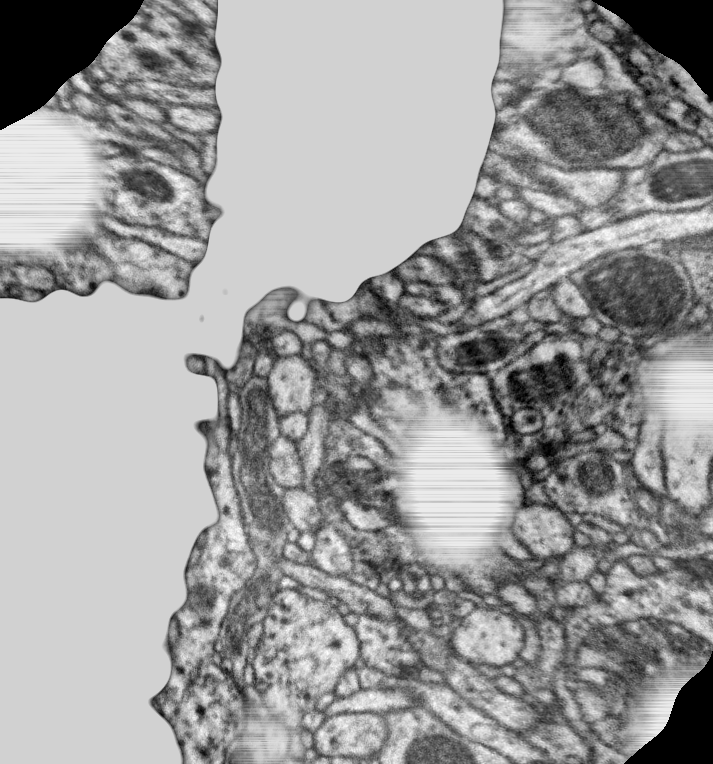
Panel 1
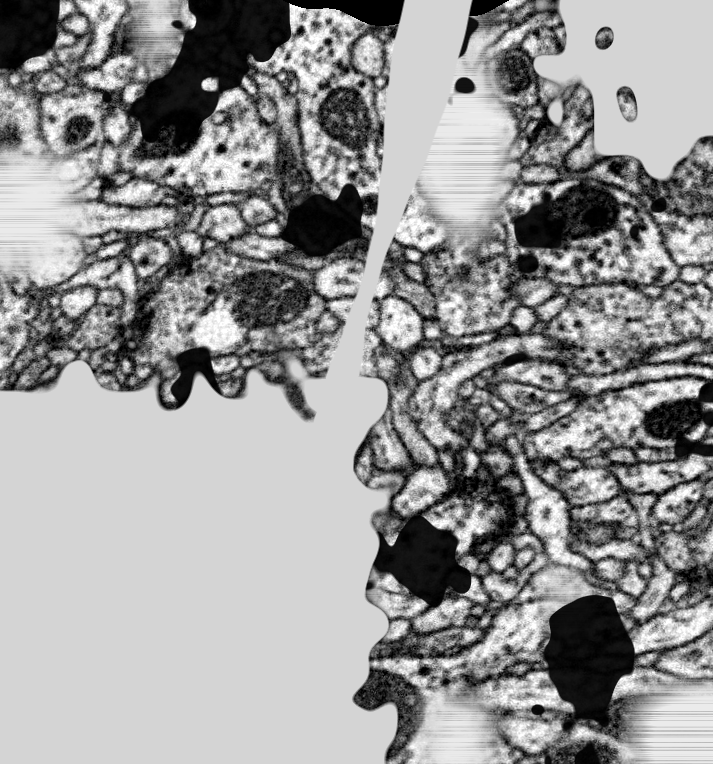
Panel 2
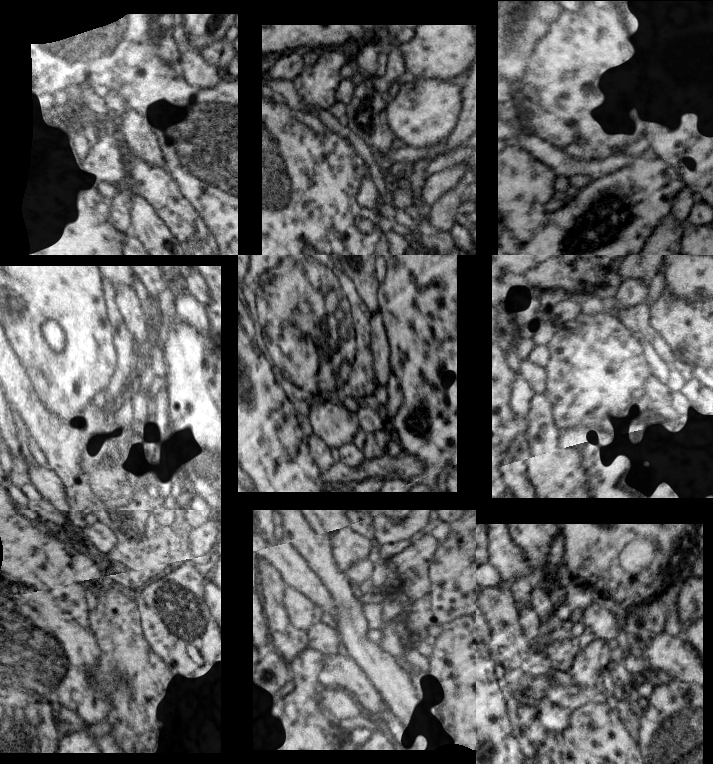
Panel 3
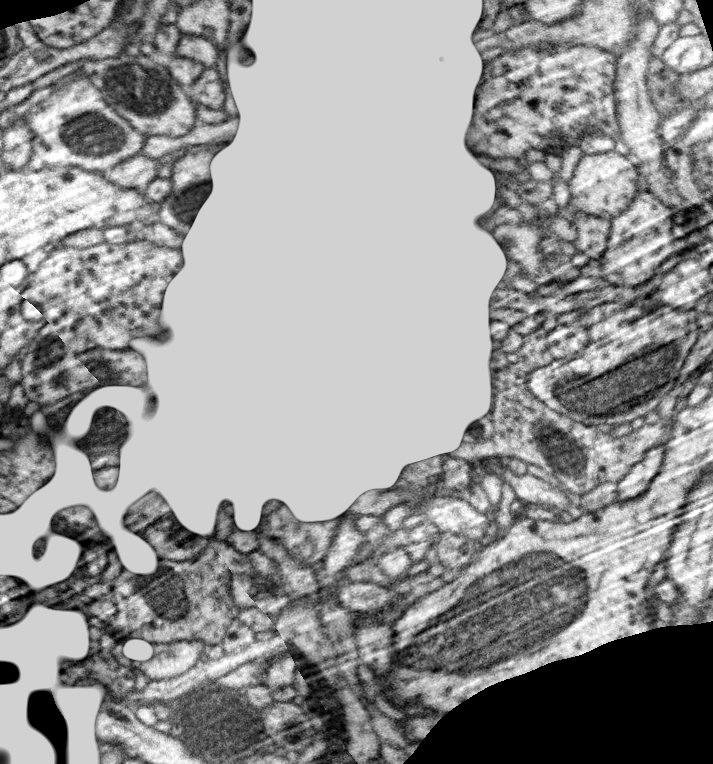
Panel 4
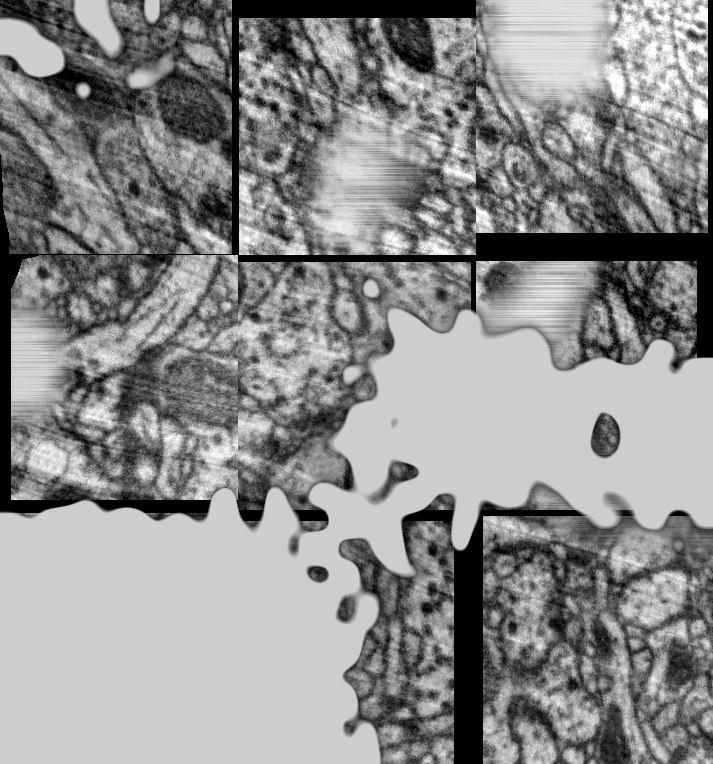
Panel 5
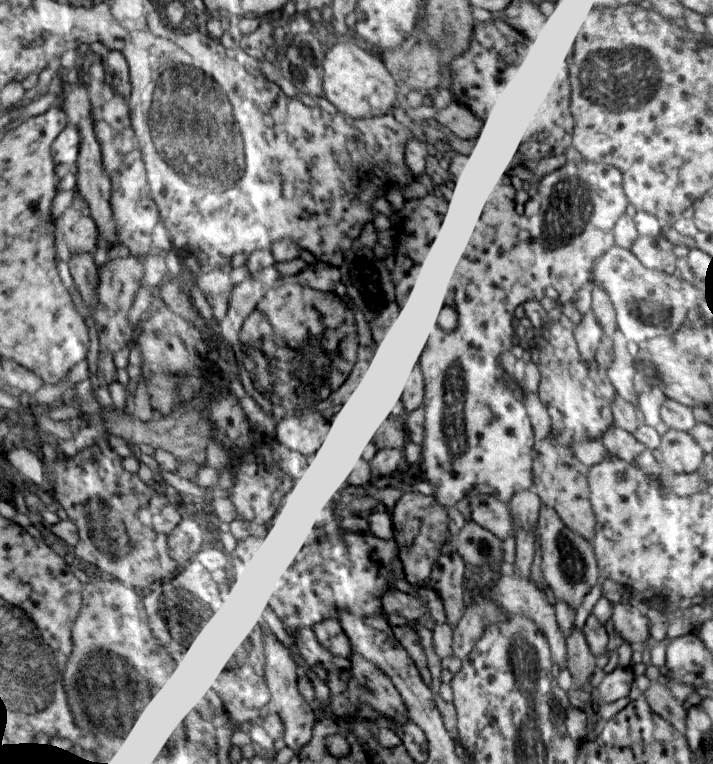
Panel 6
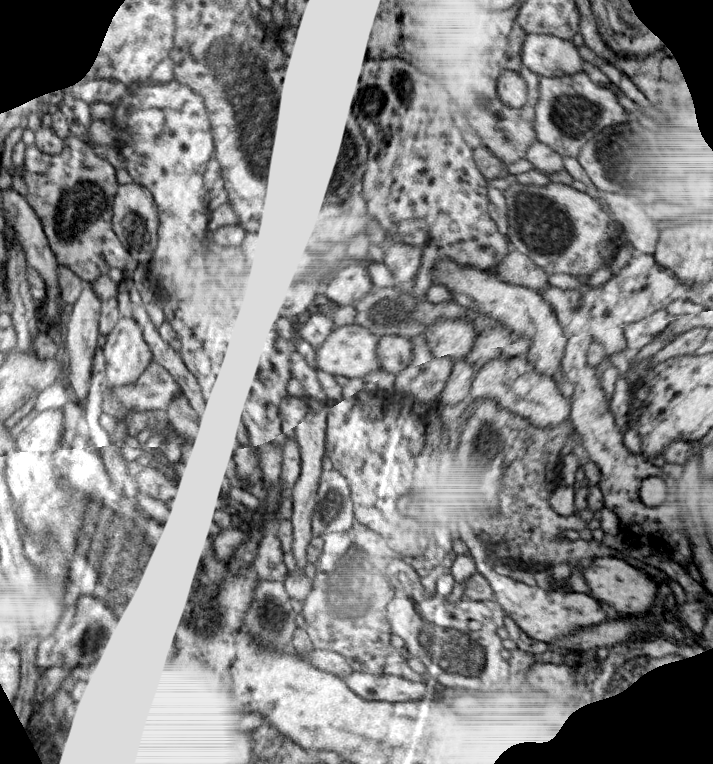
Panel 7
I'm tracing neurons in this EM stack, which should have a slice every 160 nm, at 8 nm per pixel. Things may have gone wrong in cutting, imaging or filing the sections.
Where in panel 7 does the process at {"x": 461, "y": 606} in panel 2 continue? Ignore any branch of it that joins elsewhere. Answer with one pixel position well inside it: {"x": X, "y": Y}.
{"x": 44, "y": 435}

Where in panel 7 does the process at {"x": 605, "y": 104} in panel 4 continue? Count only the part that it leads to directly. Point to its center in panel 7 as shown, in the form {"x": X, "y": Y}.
{"x": 660, "y": 528}

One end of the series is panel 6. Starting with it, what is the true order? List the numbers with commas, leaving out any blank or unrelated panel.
6, 3, 5, 4, 7, 1, 2

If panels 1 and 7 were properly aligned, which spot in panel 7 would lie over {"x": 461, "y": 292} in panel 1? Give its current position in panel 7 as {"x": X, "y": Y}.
{"x": 280, "y": 467}

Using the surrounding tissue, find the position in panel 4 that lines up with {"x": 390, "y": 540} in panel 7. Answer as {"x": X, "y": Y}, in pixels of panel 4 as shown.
{"x": 517, "y": 383}

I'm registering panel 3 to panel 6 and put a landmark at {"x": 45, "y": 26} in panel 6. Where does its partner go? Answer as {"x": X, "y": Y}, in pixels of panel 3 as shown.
{"x": 44, "y": 81}

